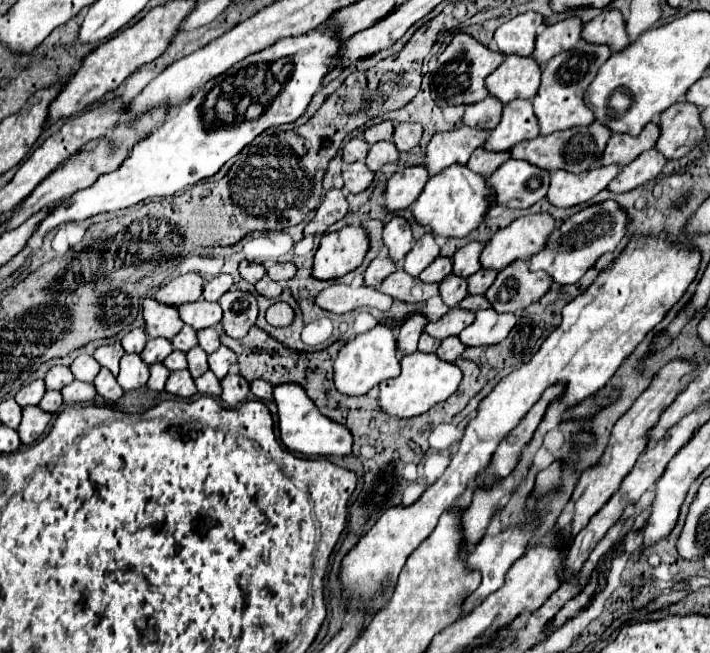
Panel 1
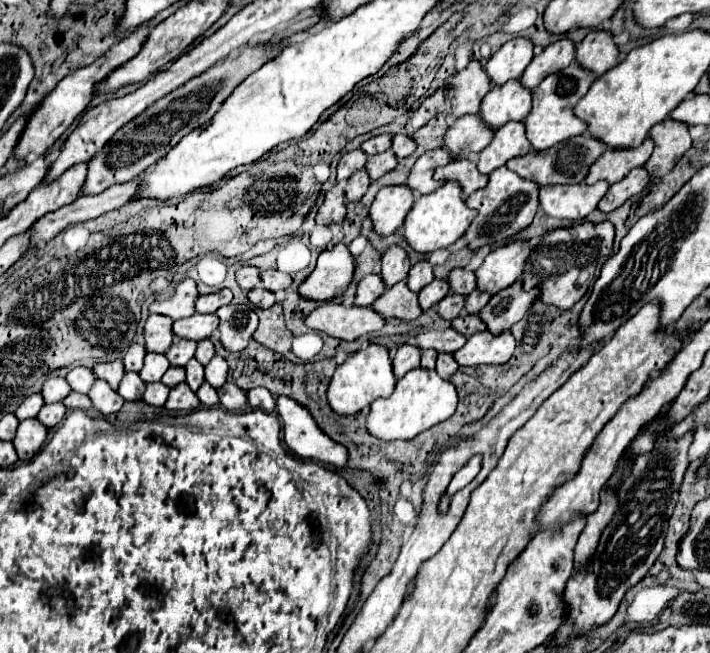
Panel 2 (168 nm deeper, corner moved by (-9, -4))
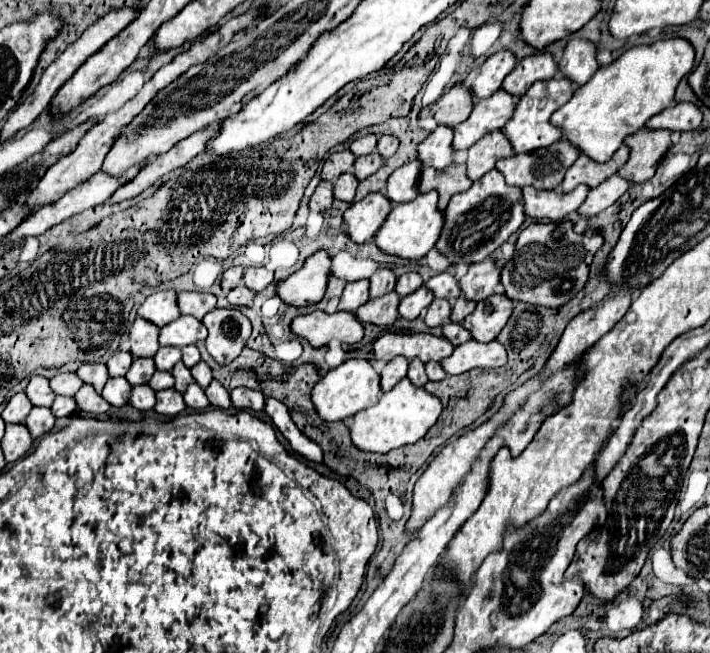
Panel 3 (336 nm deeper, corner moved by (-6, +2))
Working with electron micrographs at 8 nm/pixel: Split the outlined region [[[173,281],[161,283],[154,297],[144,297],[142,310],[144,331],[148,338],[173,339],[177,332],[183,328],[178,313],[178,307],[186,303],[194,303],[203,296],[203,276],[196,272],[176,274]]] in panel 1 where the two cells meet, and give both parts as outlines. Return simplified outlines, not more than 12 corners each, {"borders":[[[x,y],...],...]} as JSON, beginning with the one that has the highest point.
{"borders":[[[176,274],[161,283],[154,299],[179,307],[203,296],[203,276]],[[142,300],[148,338],[173,339],[183,328],[178,307]]]}

